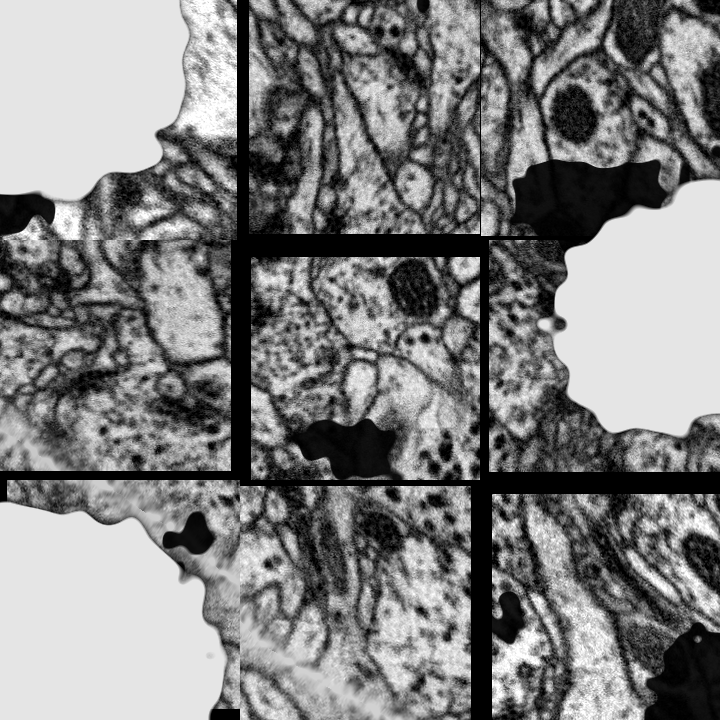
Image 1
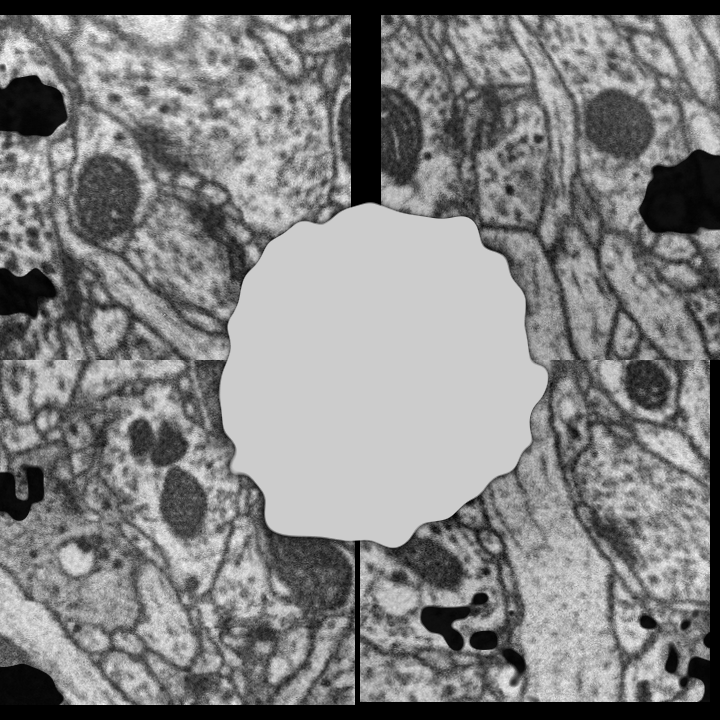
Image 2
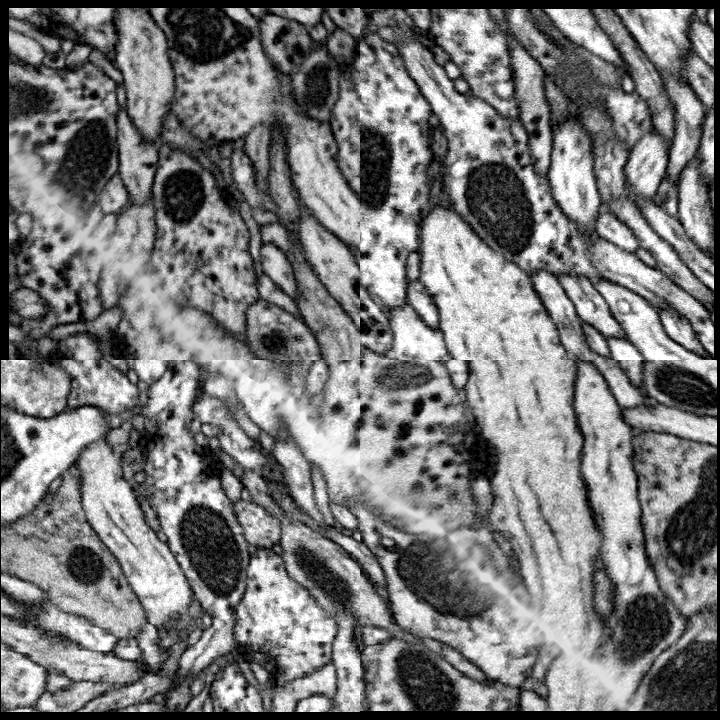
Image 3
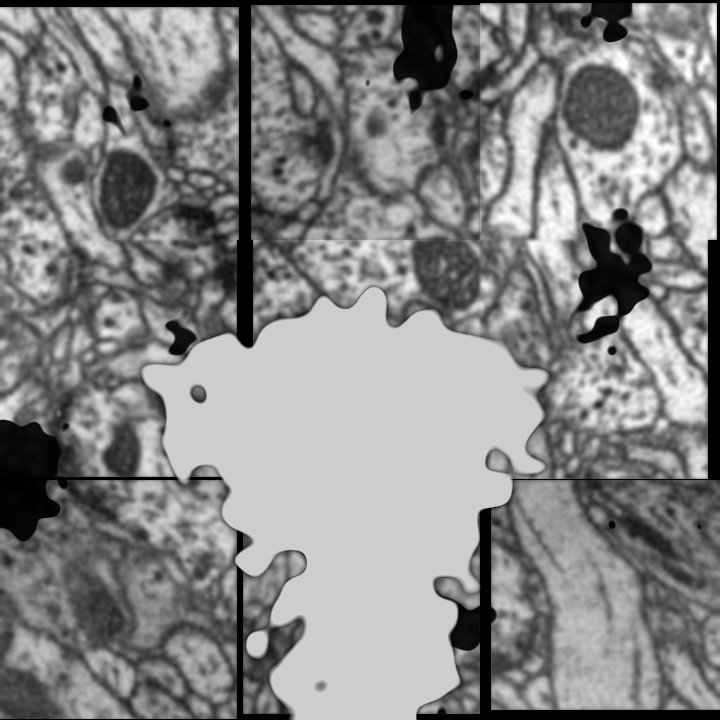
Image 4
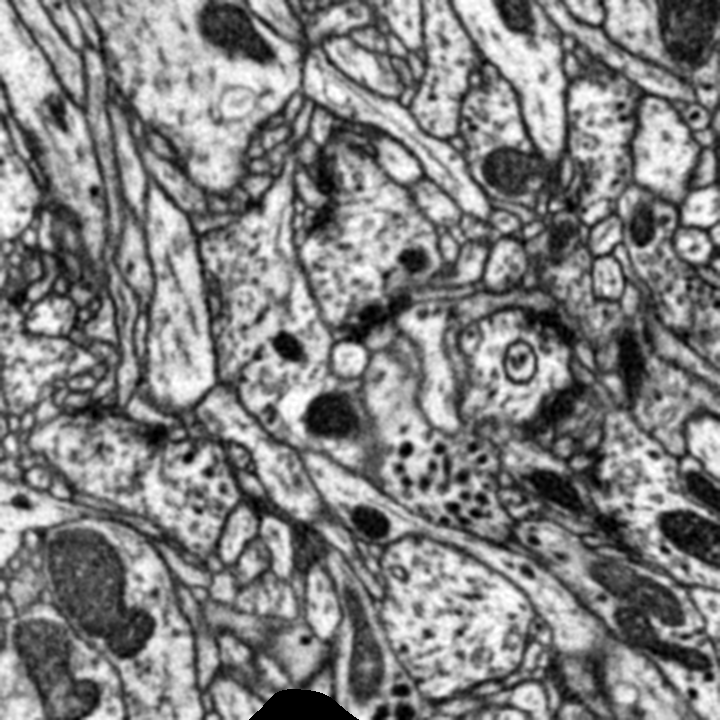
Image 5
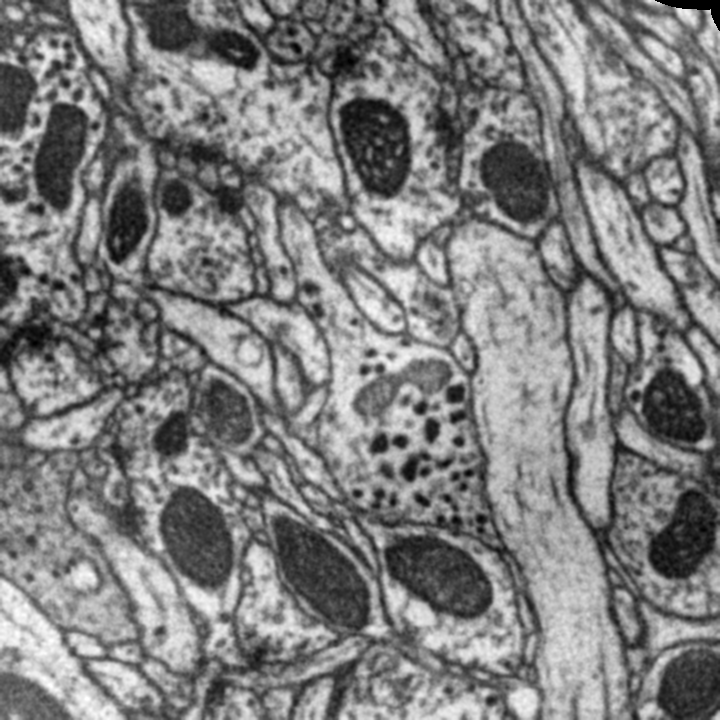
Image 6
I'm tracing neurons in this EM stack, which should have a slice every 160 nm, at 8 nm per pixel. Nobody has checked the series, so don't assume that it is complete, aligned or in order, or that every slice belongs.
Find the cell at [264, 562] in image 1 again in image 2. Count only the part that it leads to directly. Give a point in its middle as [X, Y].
[241, 589]

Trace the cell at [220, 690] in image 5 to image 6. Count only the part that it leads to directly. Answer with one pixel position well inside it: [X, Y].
[168, 633]

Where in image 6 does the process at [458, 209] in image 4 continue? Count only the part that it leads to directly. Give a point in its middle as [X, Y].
[431, 259]

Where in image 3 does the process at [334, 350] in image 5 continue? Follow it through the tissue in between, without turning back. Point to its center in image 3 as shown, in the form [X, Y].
[273, 336]

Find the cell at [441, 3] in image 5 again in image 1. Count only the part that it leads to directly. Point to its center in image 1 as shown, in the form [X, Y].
[461, 48]

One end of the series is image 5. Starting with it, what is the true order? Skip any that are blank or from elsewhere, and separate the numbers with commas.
5, 1, 4, 2, 6, 3

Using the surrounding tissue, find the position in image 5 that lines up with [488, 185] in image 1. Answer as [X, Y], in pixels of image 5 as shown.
[512, 185]

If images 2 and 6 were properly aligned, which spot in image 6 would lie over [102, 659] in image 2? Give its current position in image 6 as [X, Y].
[118, 682]

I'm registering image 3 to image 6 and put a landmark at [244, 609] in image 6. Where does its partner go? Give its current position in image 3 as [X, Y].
[250, 602]

